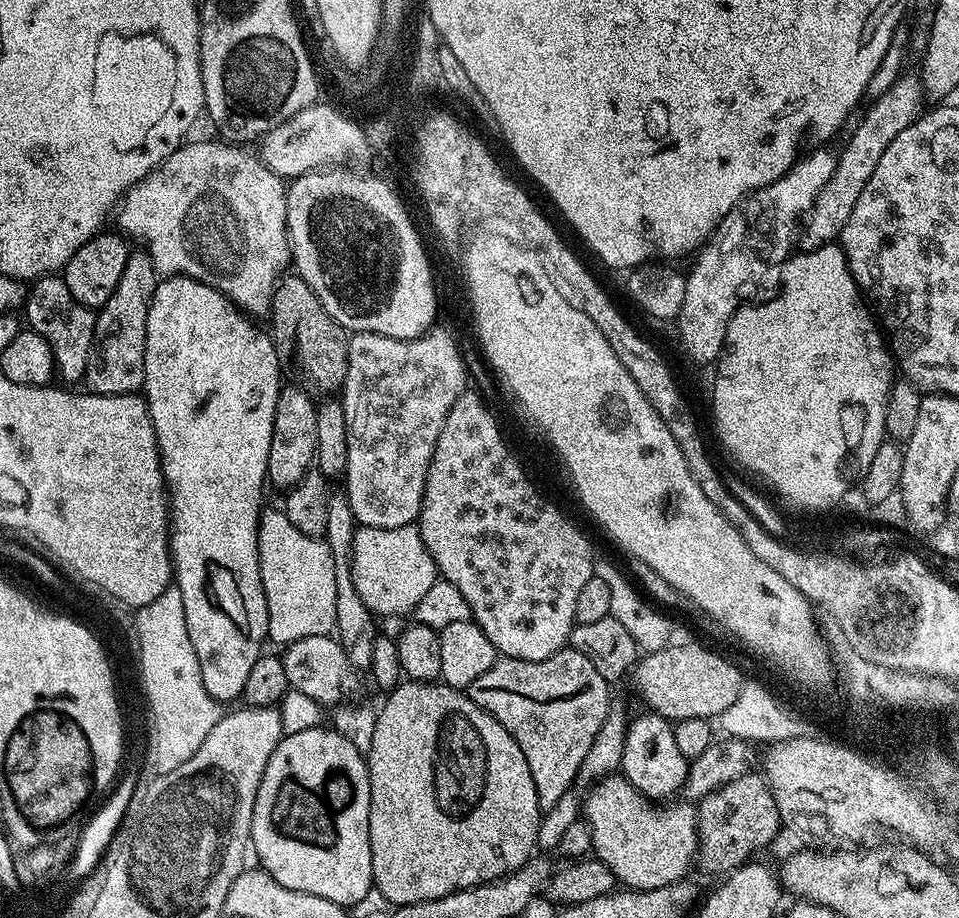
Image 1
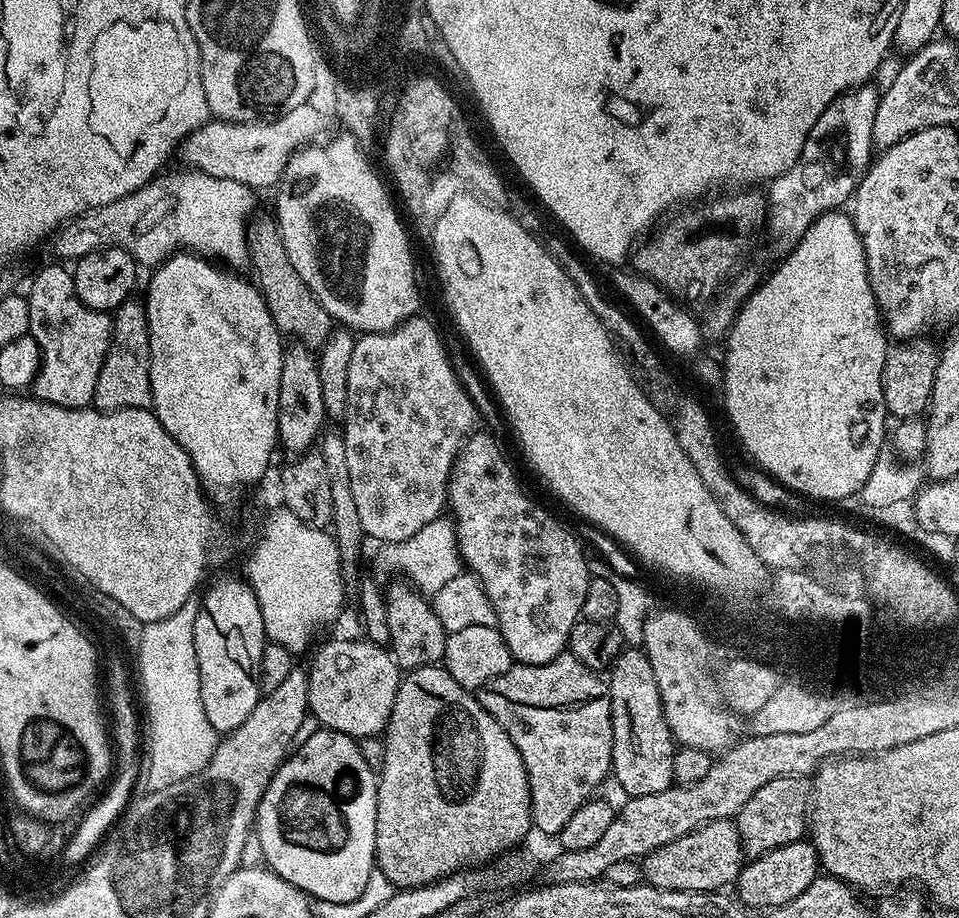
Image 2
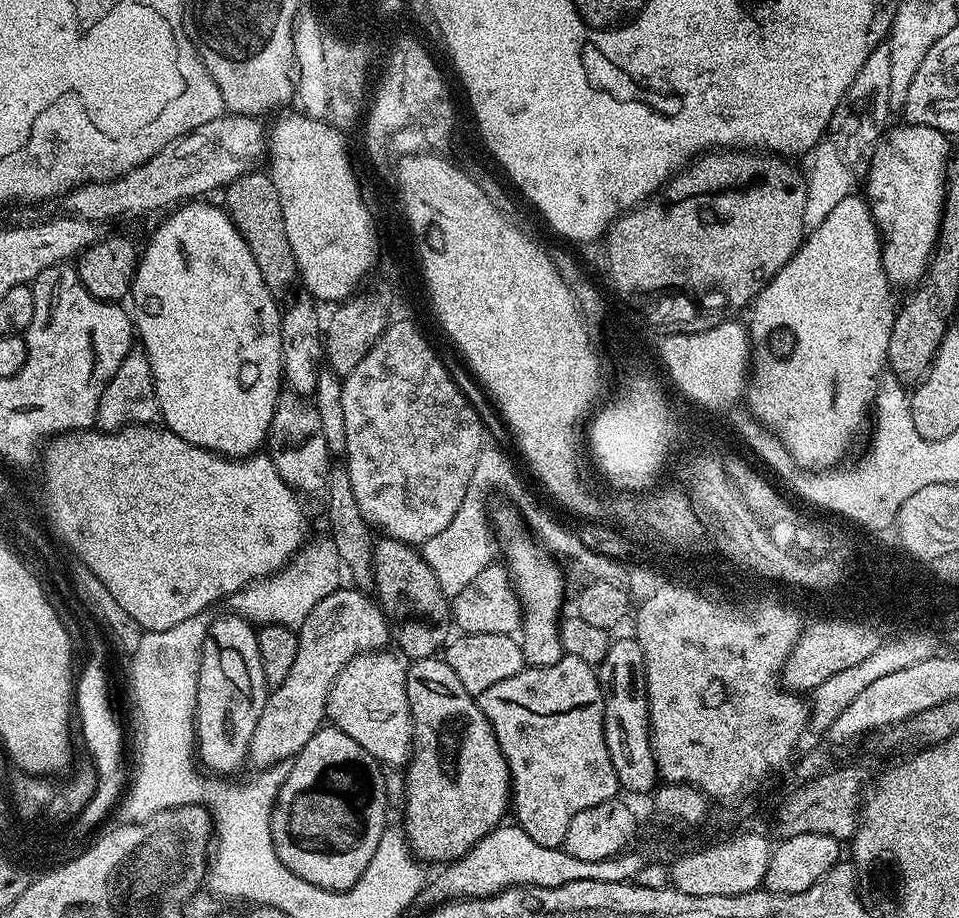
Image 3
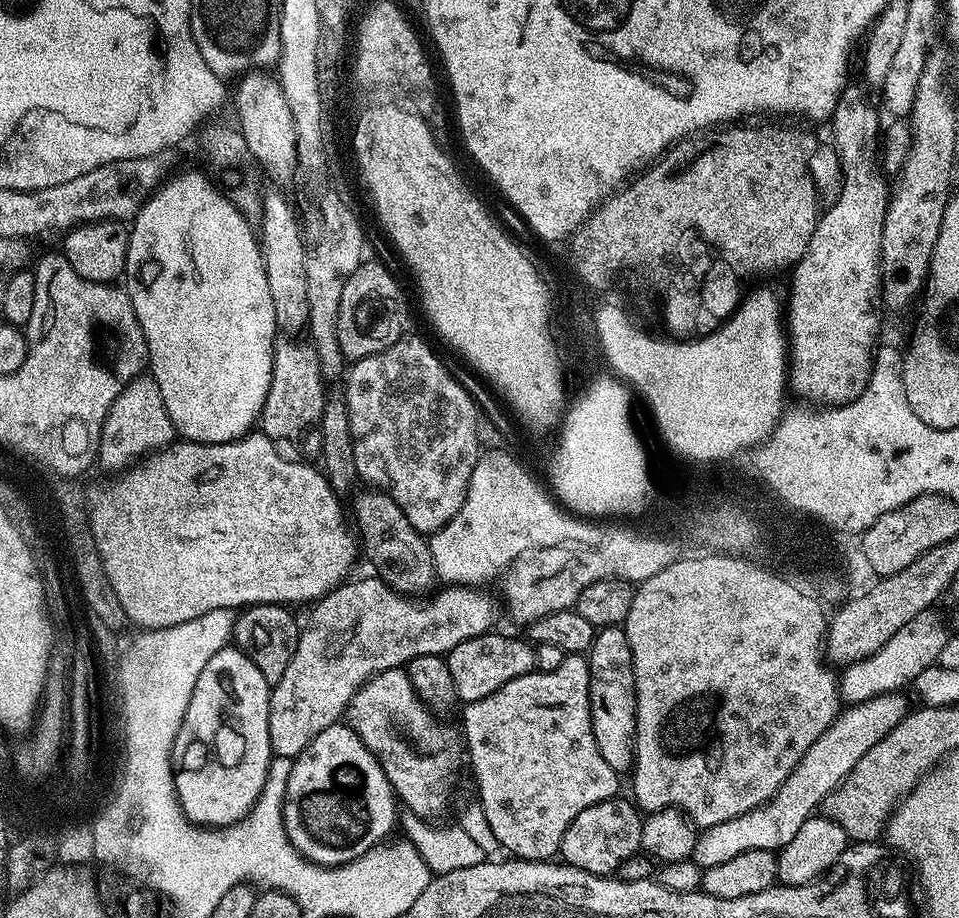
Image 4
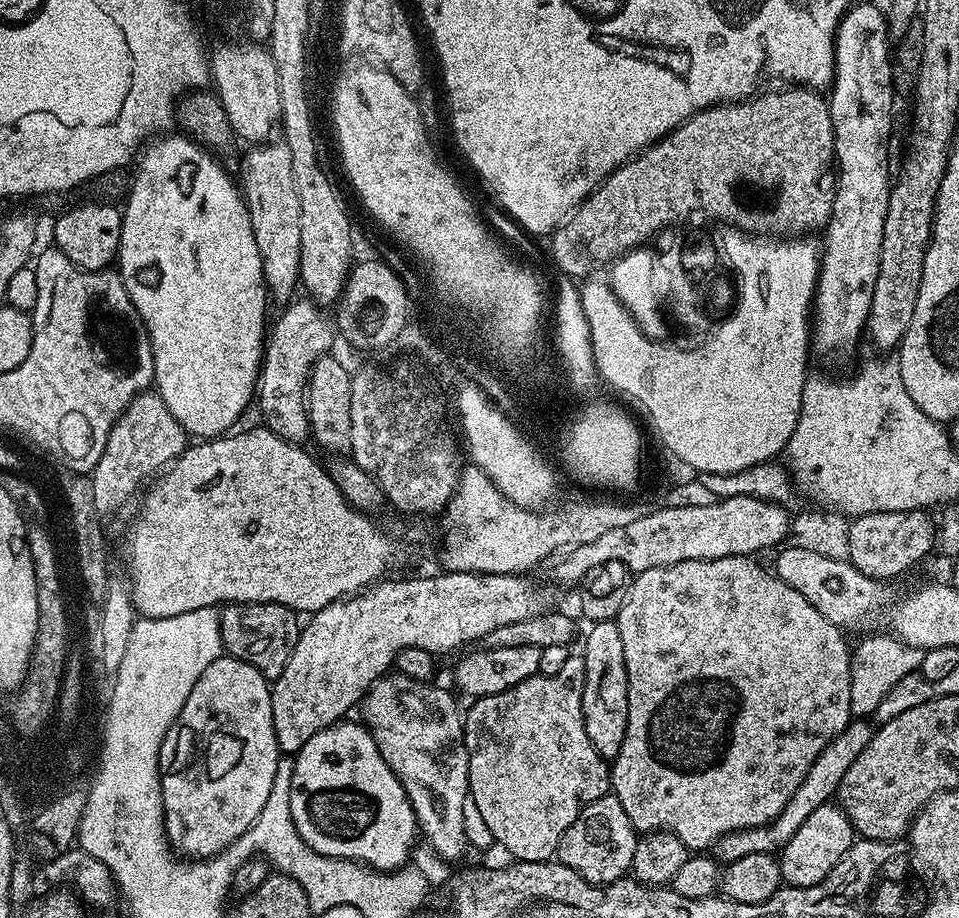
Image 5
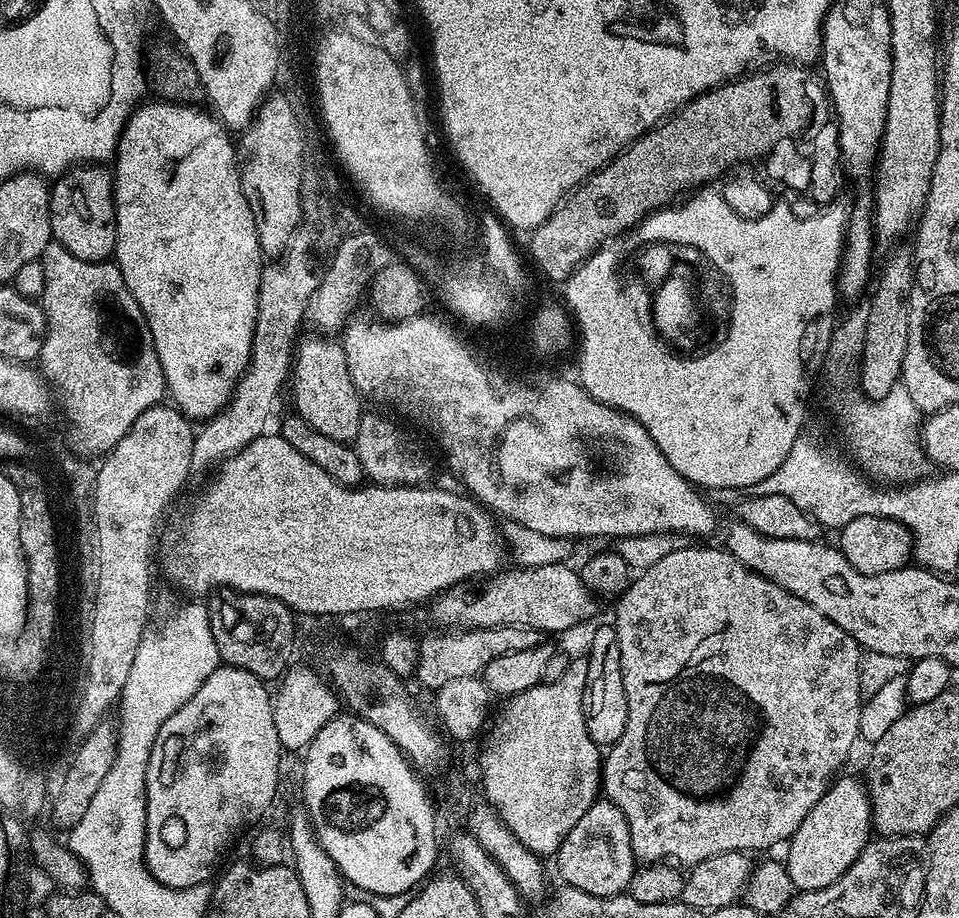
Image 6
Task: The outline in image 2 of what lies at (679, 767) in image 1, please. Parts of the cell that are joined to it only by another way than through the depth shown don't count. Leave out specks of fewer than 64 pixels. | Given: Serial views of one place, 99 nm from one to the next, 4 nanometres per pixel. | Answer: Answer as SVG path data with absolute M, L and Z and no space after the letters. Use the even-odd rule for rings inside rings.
M628 646L611 661L612 677L607 677L608 693L613 705L624 704L628 725L612 733L611 775L628 791L629 797L658 794L673 787L675 758L678 745L672 738L672 728L664 717L662 698L648 653L636 646Z

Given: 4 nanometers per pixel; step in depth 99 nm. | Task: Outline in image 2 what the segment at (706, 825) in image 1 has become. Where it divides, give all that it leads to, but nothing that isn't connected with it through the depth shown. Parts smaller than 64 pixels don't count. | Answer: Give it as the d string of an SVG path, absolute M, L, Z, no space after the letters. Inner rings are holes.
M779 776L770 782L766 782L740 807L734 817L736 831L740 846L744 850L745 857L761 856L775 848L781 848L787 844L793 844L796 840L803 840L806 836L806 792L800 789L801 781L795 776Z

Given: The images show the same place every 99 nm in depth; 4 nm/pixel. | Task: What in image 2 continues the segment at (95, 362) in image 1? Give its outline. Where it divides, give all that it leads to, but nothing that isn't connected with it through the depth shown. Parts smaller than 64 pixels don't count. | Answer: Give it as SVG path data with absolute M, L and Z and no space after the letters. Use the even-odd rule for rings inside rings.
M129 298L117 304L112 317L112 343L94 386L93 401L101 409L152 408L150 386L150 342L148 341L148 314L143 303Z

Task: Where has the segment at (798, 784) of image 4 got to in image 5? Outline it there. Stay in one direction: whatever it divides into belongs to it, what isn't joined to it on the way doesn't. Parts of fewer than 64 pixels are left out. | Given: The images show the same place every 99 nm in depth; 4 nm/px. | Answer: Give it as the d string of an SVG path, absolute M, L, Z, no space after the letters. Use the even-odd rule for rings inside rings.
M864 718L853 719L852 723L846 726L846 730L842 730L842 734L835 736L826 745L822 754L818 754L814 766L810 766L810 770L798 786L794 798L790 798L790 802L786 802L782 814L778 814L776 820L770 824L764 824L760 828L747 828L741 832L731 832L717 840L714 845L715 859L721 865L727 866L733 864L738 858L746 858L746 854L779 853L780 849L786 846L786 842L790 842L790 838L794 838L794 834L798 834L798 826L802 826L802 822L806 822L806 818L810 818L810 814L814 814L814 810L818 810L818 806L829 803L835 797L836 789L840 787L842 778L846 778L846 770L850 770L854 758L858 758L858 754L862 754L862 750L866 750L866 746L870 742L874 728L872 724L868 725L868 722Z

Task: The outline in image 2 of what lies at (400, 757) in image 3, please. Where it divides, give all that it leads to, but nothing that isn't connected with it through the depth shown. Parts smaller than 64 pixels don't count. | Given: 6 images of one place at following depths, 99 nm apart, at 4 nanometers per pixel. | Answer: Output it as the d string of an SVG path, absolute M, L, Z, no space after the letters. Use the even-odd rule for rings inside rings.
M335 638L328 640L316 652L312 665L307 665L308 706L316 715L317 725L333 732L341 732L353 738L379 737L388 727L388 719L394 706L394 698L400 689L402 669L387 647L373 644L367 638Z

